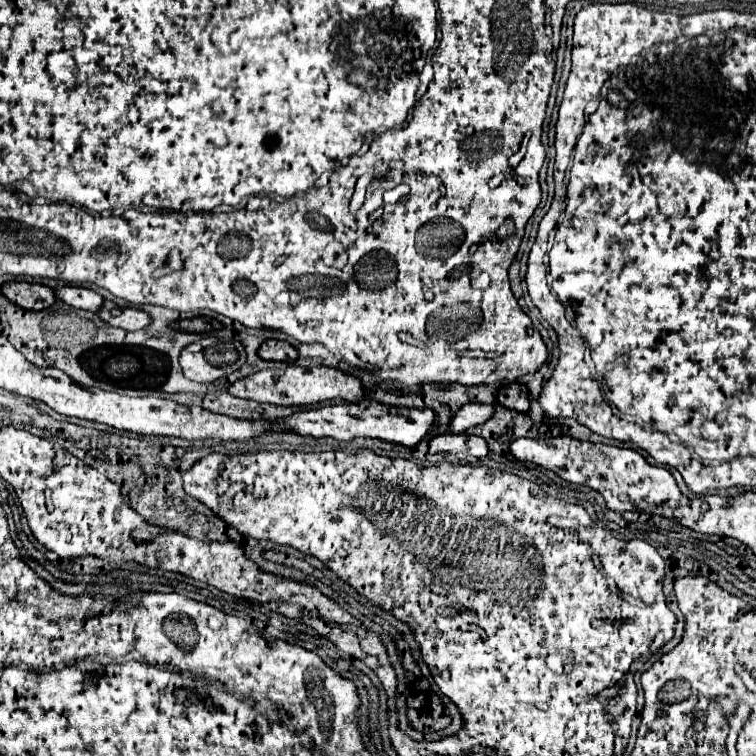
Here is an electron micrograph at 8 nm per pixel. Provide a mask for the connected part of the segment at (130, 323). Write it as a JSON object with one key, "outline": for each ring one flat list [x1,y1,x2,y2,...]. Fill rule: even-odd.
{"outline":[[105,301,103,307,99,309,97,313,105,323,113,325,113,327,119,327,119,329,125,329,125,331,137,331,137,329,145,329,151,321,151,317,141,311,141,309,133,309,133,307,117,307,113,301],[117,309,117,313,113,311]]}

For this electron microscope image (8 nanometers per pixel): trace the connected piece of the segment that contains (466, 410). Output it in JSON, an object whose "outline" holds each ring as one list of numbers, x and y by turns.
{"outline":[[469,403,469,405,463,405,457,411,457,415,453,417,449,429,453,433,467,431,469,427,485,423,493,413,495,413,495,405,491,405,491,403]]}

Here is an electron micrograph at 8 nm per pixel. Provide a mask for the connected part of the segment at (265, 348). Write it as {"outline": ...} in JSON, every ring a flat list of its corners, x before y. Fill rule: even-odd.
{"outline":[[267,339,257,355,267,361,281,361,281,363,293,363,297,359,297,349,287,343,287,341,277,341,277,339]]}

